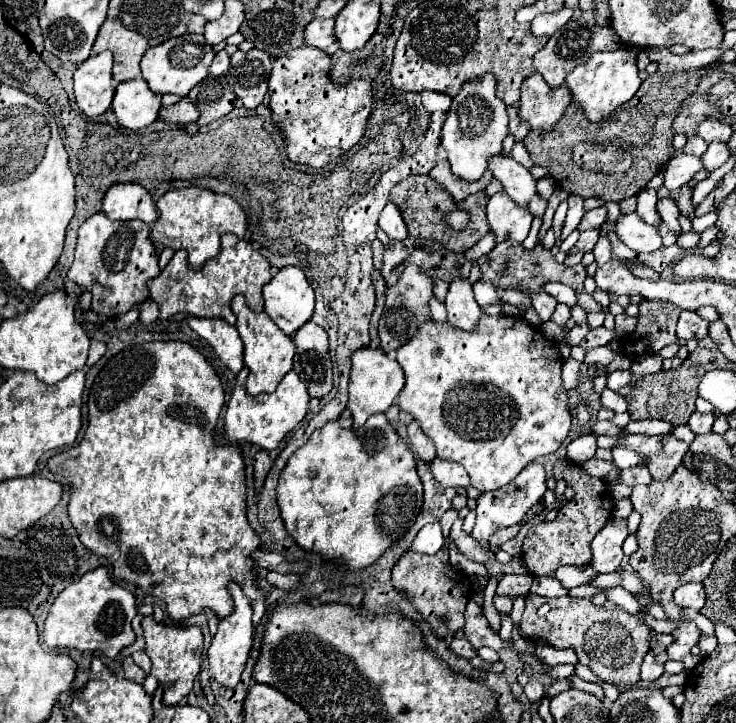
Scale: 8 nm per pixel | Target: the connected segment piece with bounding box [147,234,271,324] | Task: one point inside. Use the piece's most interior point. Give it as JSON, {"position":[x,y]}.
{"position":[239,269]}

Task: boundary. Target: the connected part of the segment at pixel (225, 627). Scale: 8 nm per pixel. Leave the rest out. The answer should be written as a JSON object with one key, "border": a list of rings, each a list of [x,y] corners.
{"border":[[[229,584],[229,594],[233,596],[235,612],[229,618],[219,622],[219,630],[213,636],[213,642],[211,642],[207,654],[209,654],[209,668],[213,674],[213,680],[217,680],[225,688],[235,688],[239,684],[241,672],[245,668],[245,662],[247,662],[251,646],[253,646],[253,622],[251,622],[253,608],[251,608],[249,598],[245,598],[243,590],[237,584]]]}

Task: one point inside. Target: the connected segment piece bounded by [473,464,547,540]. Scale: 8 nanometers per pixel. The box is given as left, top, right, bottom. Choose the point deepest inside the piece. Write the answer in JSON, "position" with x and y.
{"position":[495,510]}

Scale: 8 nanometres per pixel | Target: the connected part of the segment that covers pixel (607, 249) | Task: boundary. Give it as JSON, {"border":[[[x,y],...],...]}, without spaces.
{"border":[[[600,235],[598,242],[593,249],[593,253],[595,255],[595,261],[598,267],[602,266],[610,260],[612,250],[611,243],[607,235]]]}

